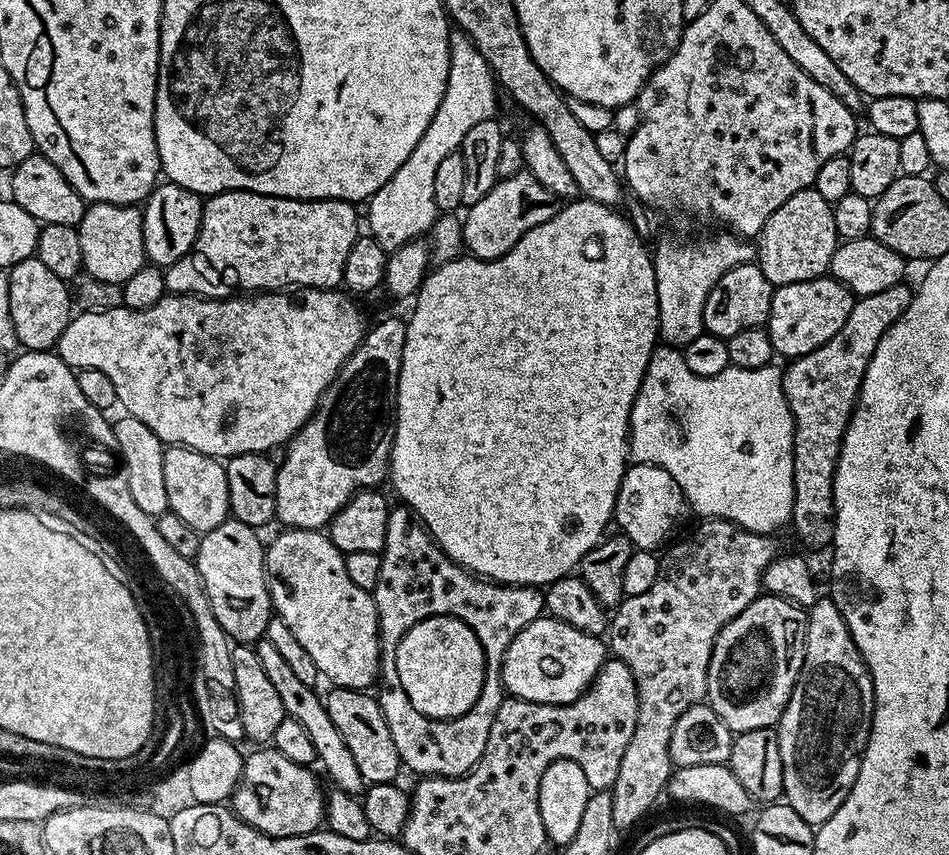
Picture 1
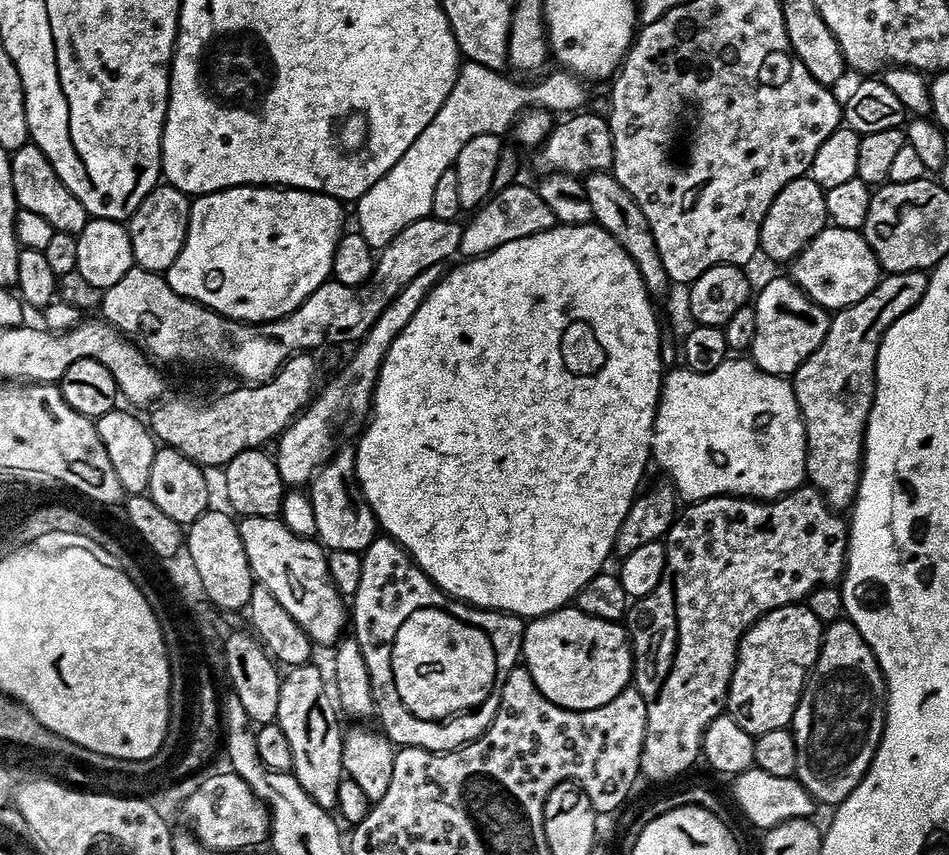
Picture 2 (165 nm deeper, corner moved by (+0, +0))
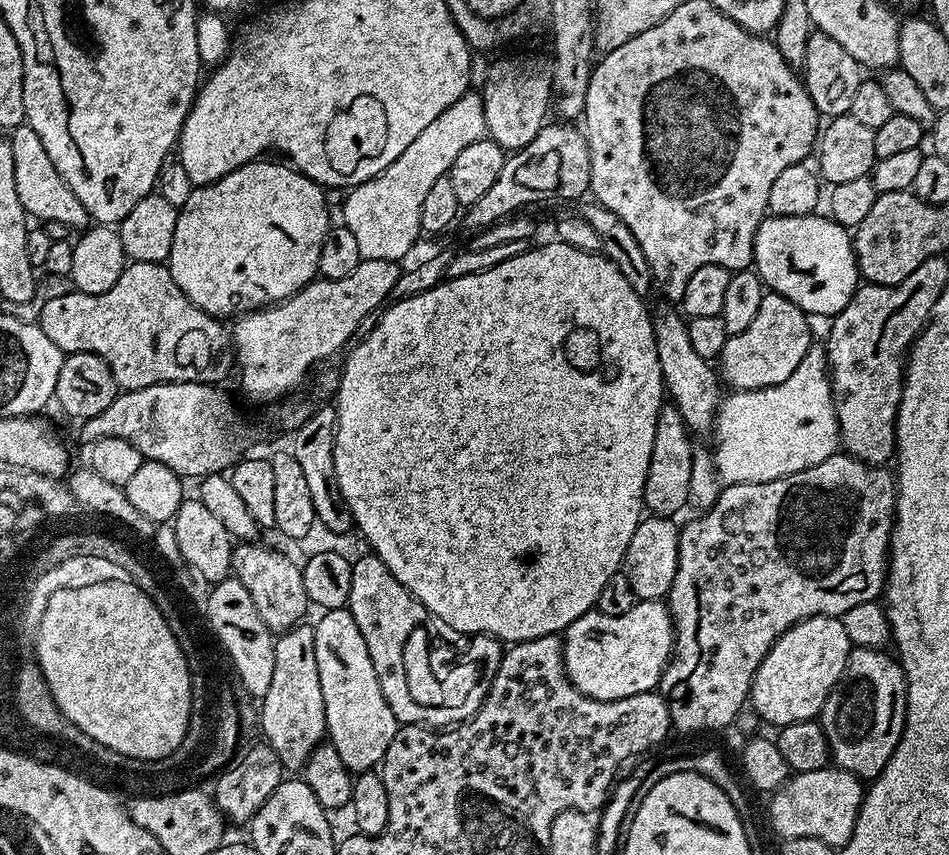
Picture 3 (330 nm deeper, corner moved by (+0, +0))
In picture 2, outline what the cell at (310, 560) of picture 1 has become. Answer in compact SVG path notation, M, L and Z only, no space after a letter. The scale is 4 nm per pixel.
M245 516L239 521L242 546L246 546L246 558L250 562L253 581L259 587L270 590L278 602L290 614L300 620L308 637L317 645L333 643L332 612L324 605L324 596L312 592L304 604L304 616L300 613L300 580L328 580L328 558L325 549L315 539L299 536L274 516Z

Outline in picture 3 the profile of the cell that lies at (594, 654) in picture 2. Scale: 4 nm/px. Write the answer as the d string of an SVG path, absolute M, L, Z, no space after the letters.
M642 600L635 604L630 610L626 610L626 614L618 614L611 616L610 614L602 614L598 610L593 610L582 614L573 622L569 628L564 629L562 633L562 659L564 662L564 673L568 675L568 680L582 694L586 694L595 700L621 700L622 698L630 698L634 694L642 694L643 692L653 691L660 683L660 676L664 672L664 668L668 665L668 658L672 655L672 645L674 643L674 633L672 631L672 616L668 613L665 603L660 600Z

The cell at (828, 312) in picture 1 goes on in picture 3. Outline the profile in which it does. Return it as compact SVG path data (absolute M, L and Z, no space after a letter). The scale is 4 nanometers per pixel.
M771 290L765 291L762 306L754 314L754 322L742 330L742 334L729 336L726 346L722 346L718 357L718 375L732 390L750 388L769 388L778 382L786 382L798 362L806 358L809 348L813 347L812 332L808 329L809 317L794 302L779 296Z

